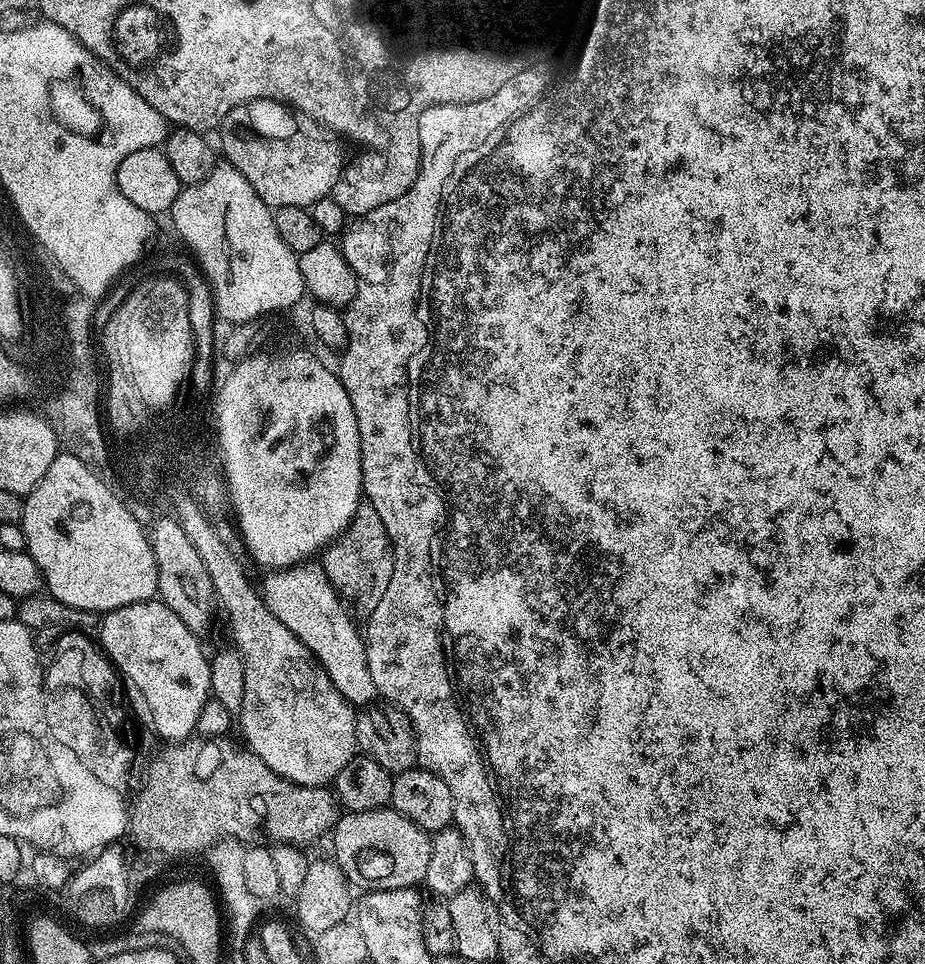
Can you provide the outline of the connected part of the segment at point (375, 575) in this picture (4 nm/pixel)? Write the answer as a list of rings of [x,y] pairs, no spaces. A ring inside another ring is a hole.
[[[360,503],[347,531],[323,553],[322,567],[349,613],[357,621],[367,622],[378,602],[382,602],[382,594],[386,594],[394,574],[390,534],[386,534],[386,526],[382,526],[382,518],[378,518],[378,510],[372,504]]]

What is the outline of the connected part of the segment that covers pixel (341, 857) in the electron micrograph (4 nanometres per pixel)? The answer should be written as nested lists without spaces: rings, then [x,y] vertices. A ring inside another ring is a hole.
[[[391,806],[366,810],[365,812],[345,811],[332,826],[330,841],[336,864],[348,879],[353,889],[377,892],[378,890],[394,890],[395,888],[416,888],[426,880],[427,867],[431,856],[433,837],[421,829],[410,818],[404,817]]]

